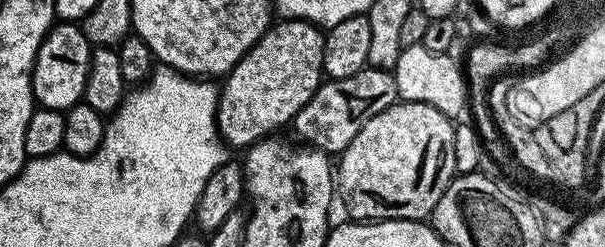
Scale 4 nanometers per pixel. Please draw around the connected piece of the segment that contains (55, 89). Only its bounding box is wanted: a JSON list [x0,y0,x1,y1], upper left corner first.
[32,23,91,111]

